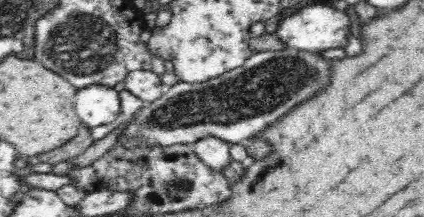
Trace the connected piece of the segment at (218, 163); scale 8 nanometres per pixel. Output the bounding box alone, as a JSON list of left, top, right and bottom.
[193,137,233,173]

